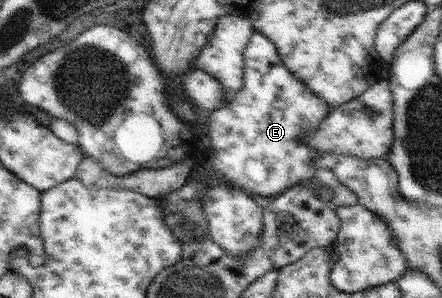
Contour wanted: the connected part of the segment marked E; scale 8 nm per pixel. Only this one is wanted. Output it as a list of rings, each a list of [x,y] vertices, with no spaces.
[[[252,30],[244,58],[244,88],[240,96],[236,96],[234,102],[230,102],[228,106],[215,111],[210,116],[210,122],[206,125],[206,133],[210,136],[212,148],[210,148],[210,154],[207,155],[207,160],[202,160],[200,168],[208,172],[216,172],[224,178],[226,184],[232,184],[250,195],[254,194],[262,198],[278,196],[286,188],[292,188],[292,186],[300,186],[300,184],[308,186],[308,182],[312,184],[312,180],[316,180],[312,162],[319,152],[310,150],[298,138],[302,134],[312,134],[317,124],[329,114],[330,106],[326,104],[326,100],[316,98],[312,94],[312,88],[302,84],[304,80],[296,78],[288,70],[288,66],[284,64],[284,60],[280,60],[278,50],[272,44],[272,40],[268,40],[268,36]]]

